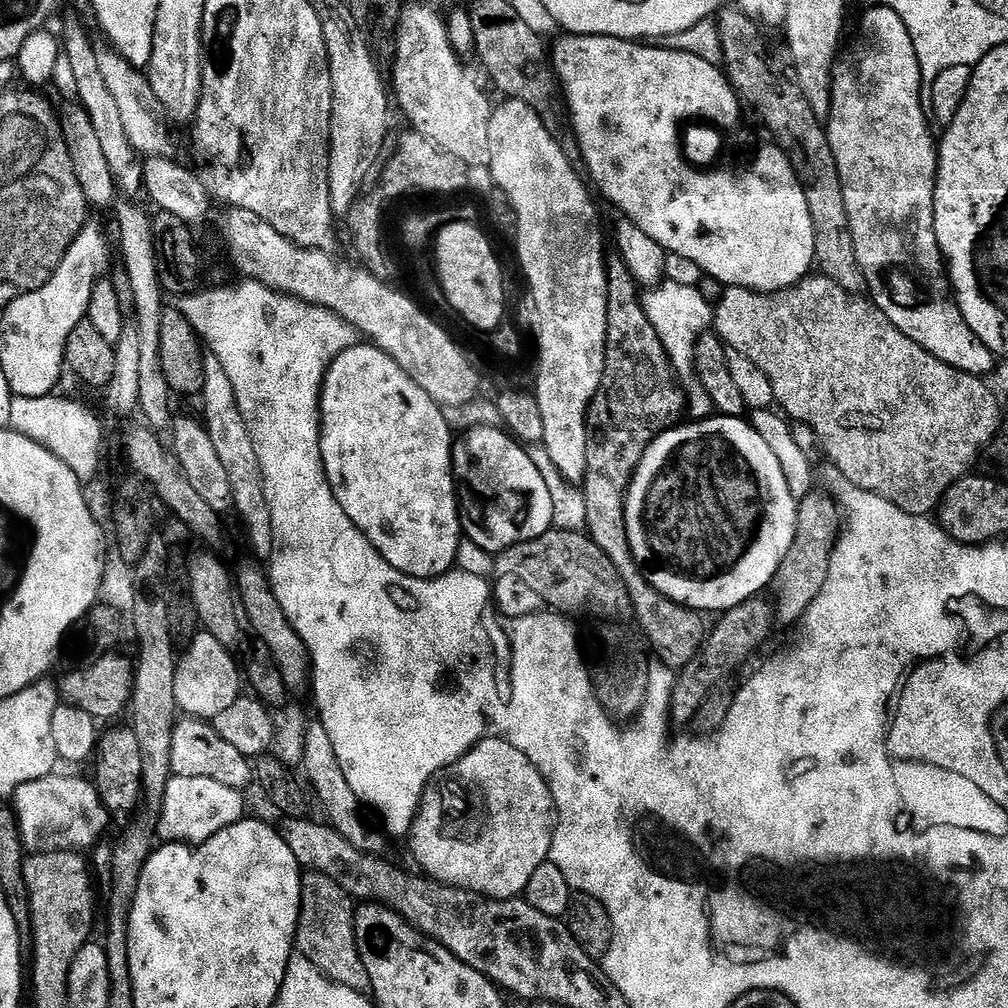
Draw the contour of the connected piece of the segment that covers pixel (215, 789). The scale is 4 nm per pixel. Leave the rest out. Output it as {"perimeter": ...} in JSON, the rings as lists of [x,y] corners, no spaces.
{"perimeter":[[[173,776],[166,786],[166,794],[160,811],[158,836],[161,841],[195,846],[214,838],[218,830],[234,826],[245,819],[245,793],[239,788],[222,786],[211,778],[182,778]]]}

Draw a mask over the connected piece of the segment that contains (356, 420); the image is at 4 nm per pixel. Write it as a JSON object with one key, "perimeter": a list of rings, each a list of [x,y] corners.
{"perimeter":[[[357,342],[350,350],[346,350],[328,368],[324,375],[324,386],[320,390],[320,460],[324,463],[324,476],[346,518],[360,533],[374,546],[374,550],[394,570],[419,580],[433,580],[436,576],[444,576],[453,571],[458,546],[462,539],[460,514],[458,511],[458,496],[456,481],[452,475],[452,446],[454,435],[448,429],[448,422],[444,418],[441,407],[431,400],[422,390],[404,373],[402,366],[394,362],[382,349],[371,342]]]}

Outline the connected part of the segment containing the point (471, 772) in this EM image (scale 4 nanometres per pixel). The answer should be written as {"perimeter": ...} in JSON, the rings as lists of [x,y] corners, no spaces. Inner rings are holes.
{"perimeter":[[[483,740],[475,744],[460,760],[454,761],[443,772],[436,773],[429,780],[420,797],[420,807],[416,809],[416,816],[412,820],[412,831],[407,837],[406,843],[412,847],[412,856],[421,873],[429,880],[437,884],[446,884],[450,888],[461,888],[467,892],[473,892],[477,898],[489,900],[515,900],[523,897],[526,890],[526,882],[530,882],[534,870],[542,866],[552,854],[552,830],[554,827],[554,805],[552,796],[548,792],[548,783],[537,772],[536,767],[522,755],[517,748],[511,748],[504,740]]]}

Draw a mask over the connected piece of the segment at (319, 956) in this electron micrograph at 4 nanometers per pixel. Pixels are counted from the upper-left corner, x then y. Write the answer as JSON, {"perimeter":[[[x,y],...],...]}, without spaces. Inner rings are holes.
{"perimeter":[[[309,871],[300,878],[300,917],[296,926],[295,951],[335,984],[355,992],[369,991],[369,978],[358,958],[352,930],[354,904],[338,882],[320,872]]]}

